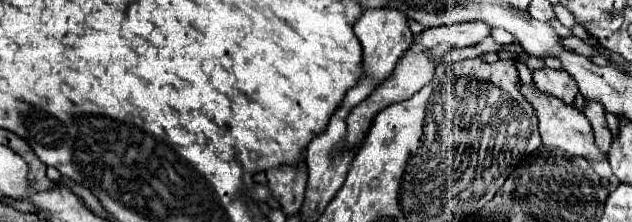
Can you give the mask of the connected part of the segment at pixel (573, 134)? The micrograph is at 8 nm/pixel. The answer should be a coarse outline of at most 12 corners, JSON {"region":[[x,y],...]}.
{"region":[[535,85],[519,93],[535,109],[543,145],[605,159],[591,123]]}

